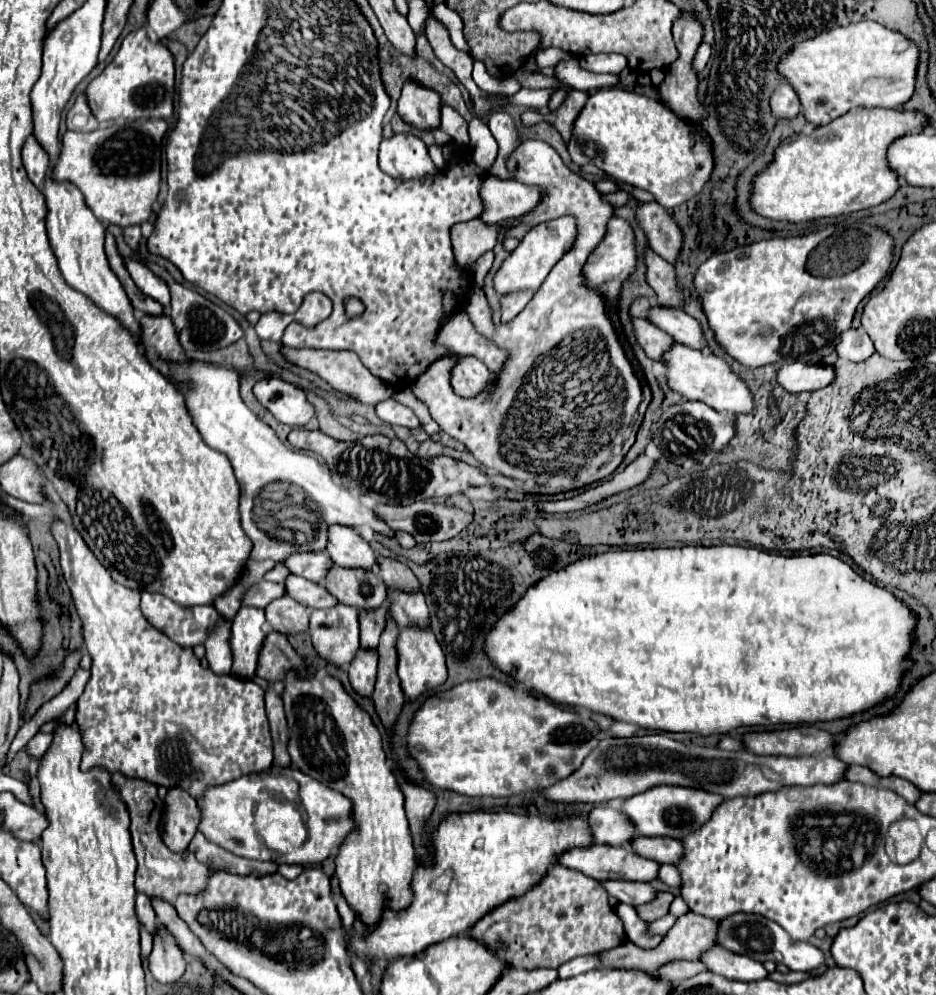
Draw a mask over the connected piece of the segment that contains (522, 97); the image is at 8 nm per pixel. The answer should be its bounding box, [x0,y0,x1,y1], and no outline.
[509,88,556,108]

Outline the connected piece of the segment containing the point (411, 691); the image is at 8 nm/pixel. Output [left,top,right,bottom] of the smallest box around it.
[398,628,448,702]

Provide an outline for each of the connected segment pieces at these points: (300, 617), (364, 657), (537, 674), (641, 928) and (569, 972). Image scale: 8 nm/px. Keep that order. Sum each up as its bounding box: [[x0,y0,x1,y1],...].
[[266,596,310,636],[348,650,378,698],[488,546,918,736],[616,904,662,948],[558,954,600,978]]

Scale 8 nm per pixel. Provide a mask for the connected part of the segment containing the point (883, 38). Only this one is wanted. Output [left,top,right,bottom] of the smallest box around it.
[778,20,920,126]

